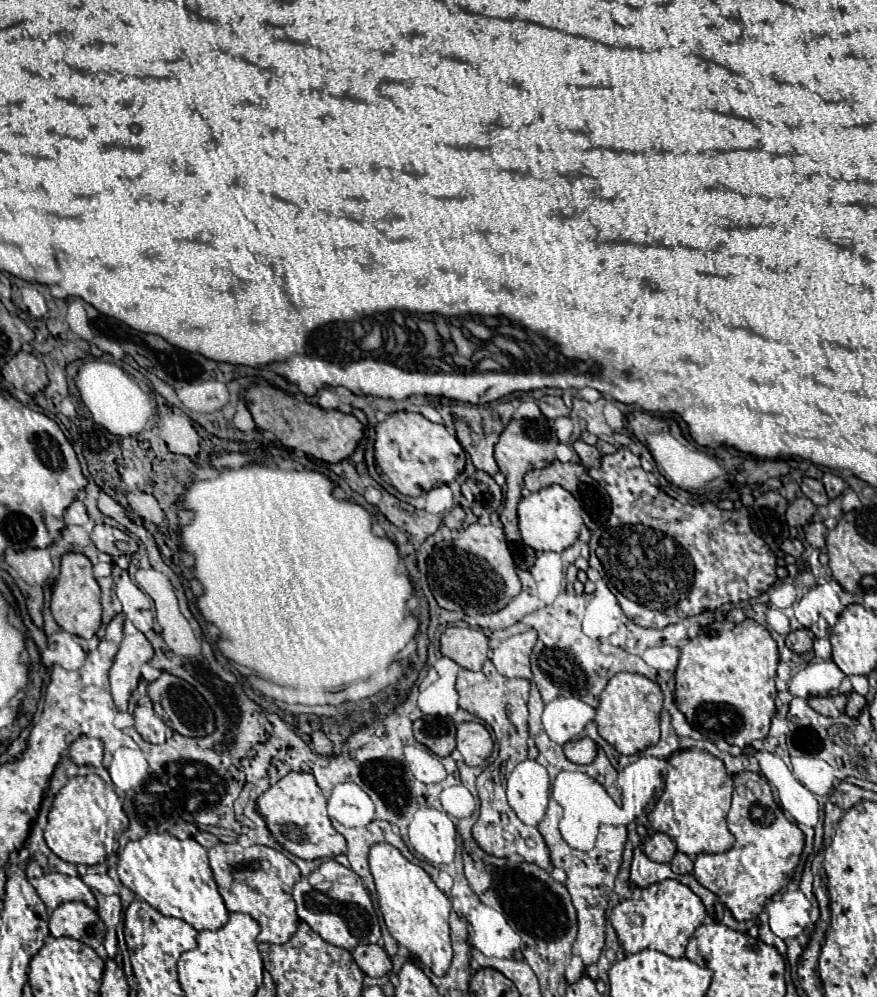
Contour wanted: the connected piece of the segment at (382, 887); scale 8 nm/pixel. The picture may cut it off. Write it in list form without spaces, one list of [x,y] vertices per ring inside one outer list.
[[[388,842],[374,844],[368,854],[368,866],[374,876],[378,904],[384,914],[384,922],[394,940],[414,952],[422,964],[426,964],[436,976],[444,976],[452,962],[448,916],[452,904],[448,896],[434,884],[424,868],[412,864],[402,856],[398,848]]]

